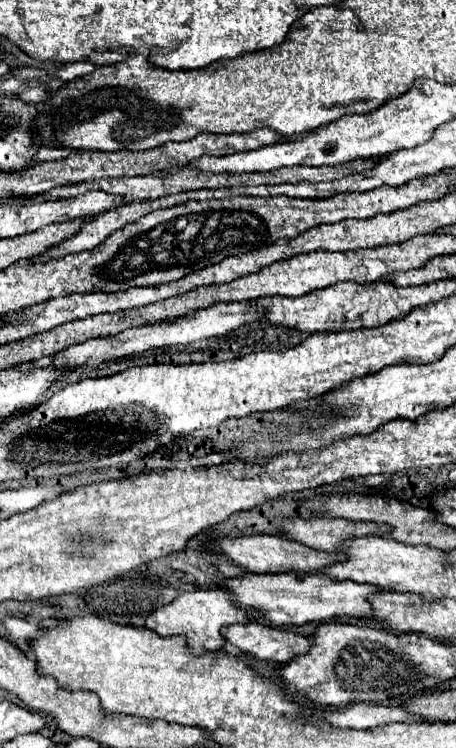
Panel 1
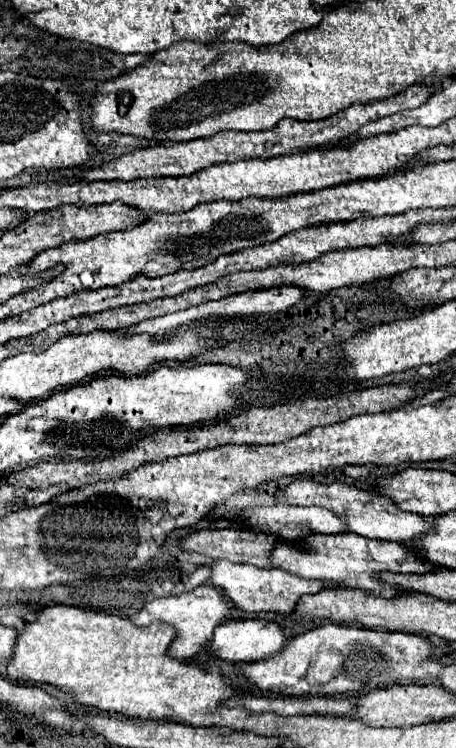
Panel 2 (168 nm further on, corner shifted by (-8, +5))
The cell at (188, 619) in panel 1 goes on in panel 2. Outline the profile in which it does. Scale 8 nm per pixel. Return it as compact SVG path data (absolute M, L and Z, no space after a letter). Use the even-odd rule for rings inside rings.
M201 585L189 593L181 593L167 599L155 599L149 605L145 605L139 615L141 617L135 621L137 625L149 625L151 621L165 621L173 625L177 631L177 637L169 647L169 655L177 659L191 659L211 641L215 627L219 627L223 621L231 617L231 603L227 601L227 597L221 593L219 587Z

